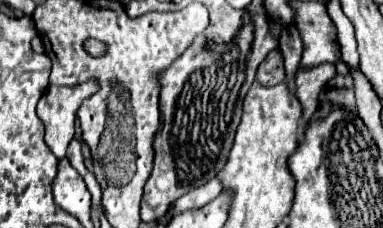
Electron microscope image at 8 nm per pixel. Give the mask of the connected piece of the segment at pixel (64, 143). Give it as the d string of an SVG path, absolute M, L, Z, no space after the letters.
M88 79L80 85L50 85L38 101L38 117L46 127L46 145L58 159L66 157L66 149L74 139L74 121L80 105L98 93L100 83Z

